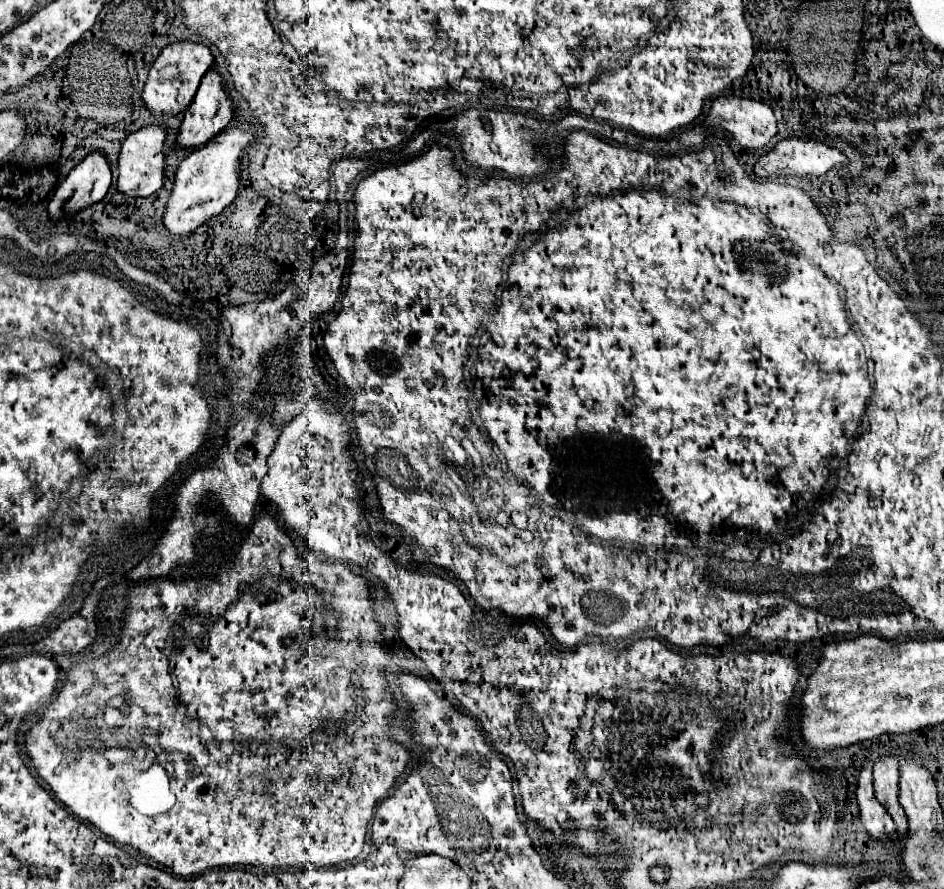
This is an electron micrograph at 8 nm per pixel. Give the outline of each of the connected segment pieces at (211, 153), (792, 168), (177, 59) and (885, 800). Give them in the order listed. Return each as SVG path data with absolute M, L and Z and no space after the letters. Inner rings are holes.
M230 122L224 134L218 134L206 146L200 146L200 150L182 160L162 216L162 224L172 236L192 236L200 226L204 226L212 216L220 214L234 200L238 192L236 168L240 162L240 154L254 140L254 132L256 130L252 124Z
M796 138L780 140L768 154L760 156L754 174L760 178L774 174L796 174L796 176L822 176L836 164L846 162L840 150L822 142L802 142Z
M176 42L172 46L166 46L160 52L160 56L154 60L154 64L150 68L150 74L148 74L148 80L144 84L144 92L142 92L144 106L152 114L162 114L162 116L176 116L176 114L180 114L182 110L186 110L192 104L192 100L196 96L196 90L198 90L198 84L200 84L200 78L208 72L210 66L212 66L212 54L210 54L208 46L204 46L204 44ZM168 64L176 64L178 66L178 76L172 82L162 82L160 80L162 78L160 72Z
M884 756L874 764L874 794L876 794L876 800L886 808L886 812L896 822L900 836L906 838L910 834L910 830L908 830L906 814L904 814L904 810L898 802L898 790L900 790L898 778L900 778L898 760L894 760L892 756Z

